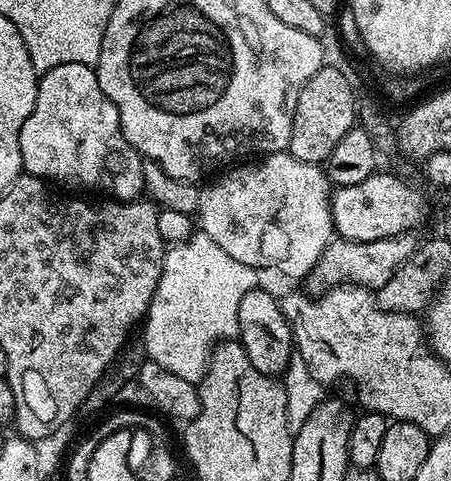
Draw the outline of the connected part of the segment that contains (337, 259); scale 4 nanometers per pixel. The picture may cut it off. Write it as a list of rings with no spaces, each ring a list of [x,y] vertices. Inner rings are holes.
[[[414,231],[402,232],[396,236],[377,238],[373,242],[353,242],[342,238],[332,239],[325,246],[321,258],[312,266],[305,278],[306,291],[311,294],[327,292],[338,284],[362,284],[363,287],[377,290],[397,274],[397,270],[411,257],[417,247]]]

